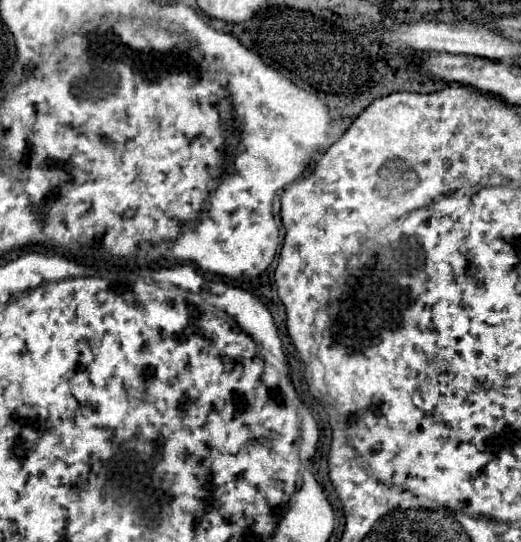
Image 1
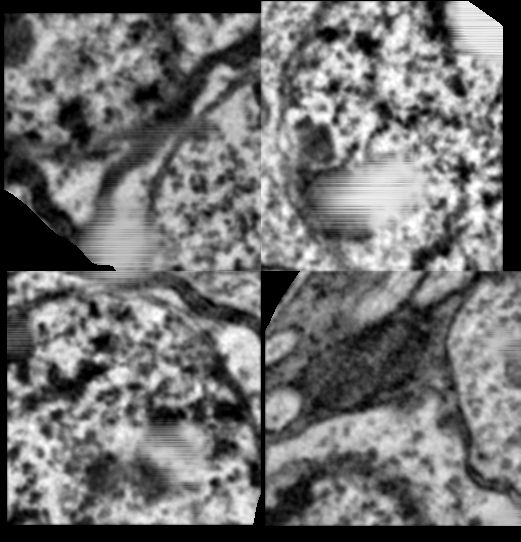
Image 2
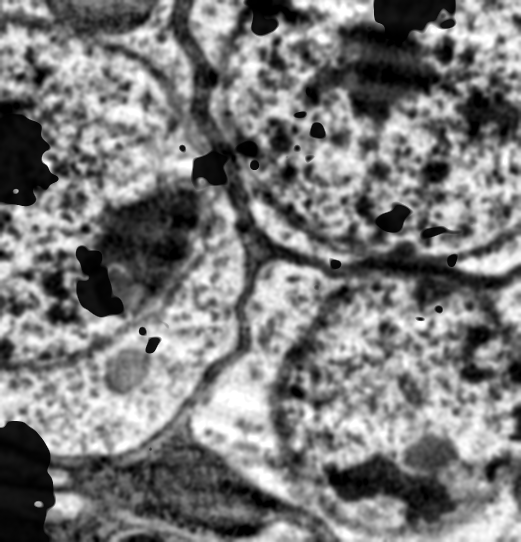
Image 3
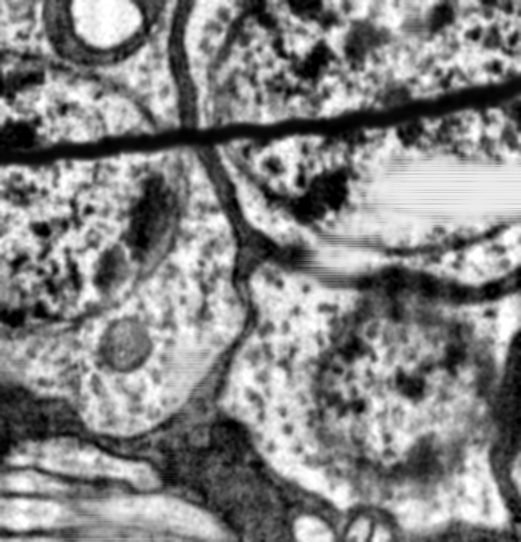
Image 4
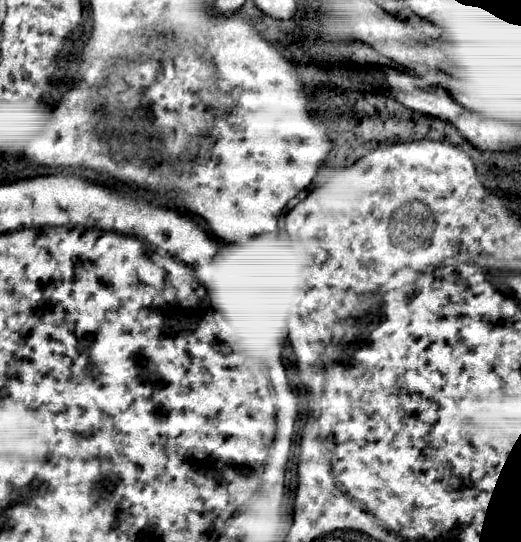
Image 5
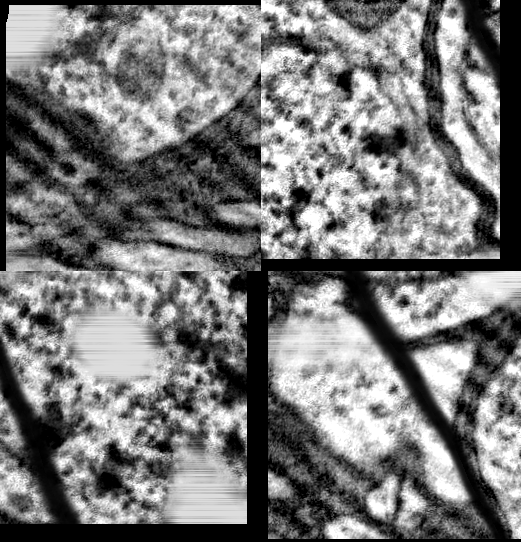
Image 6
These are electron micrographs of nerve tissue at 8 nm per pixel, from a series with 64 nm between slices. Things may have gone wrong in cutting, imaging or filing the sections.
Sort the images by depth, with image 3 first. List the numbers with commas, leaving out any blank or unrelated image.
3, 1, 2, 4, 5, 6

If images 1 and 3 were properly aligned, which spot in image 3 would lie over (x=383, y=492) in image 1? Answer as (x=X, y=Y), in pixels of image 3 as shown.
(x=134, y=52)

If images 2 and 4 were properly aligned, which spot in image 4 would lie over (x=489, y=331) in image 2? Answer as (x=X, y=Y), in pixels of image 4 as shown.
(x=120, y=400)

